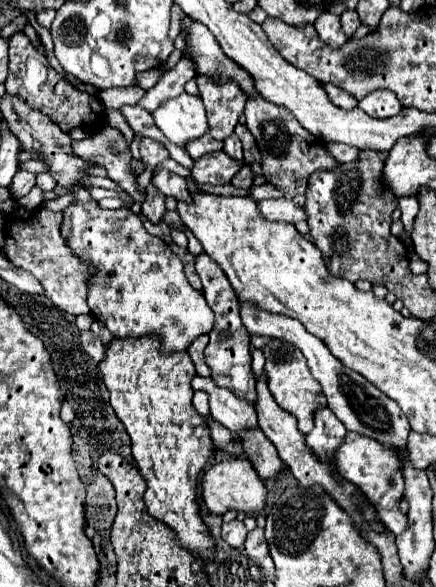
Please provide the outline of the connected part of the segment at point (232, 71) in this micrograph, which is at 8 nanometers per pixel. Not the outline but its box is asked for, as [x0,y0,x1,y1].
[183,16,259,96]

